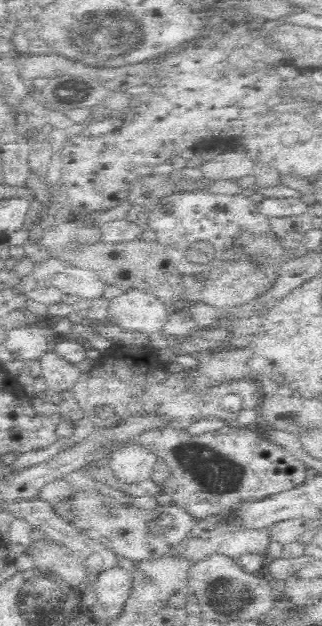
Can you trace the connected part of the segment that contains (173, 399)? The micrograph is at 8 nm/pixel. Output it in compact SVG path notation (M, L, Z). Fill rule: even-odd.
M110 345L109 351L103 352L94 360L91 370L80 374L72 390L69 405L74 405L87 418L94 421L100 430L119 426L123 420L133 416L146 415L148 418L162 420L165 427L179 430L189 428L197 420L217 418L226 424L235 423L236 412L228 412L221 406L221 400L229 394L239 394L241 408L258 409L264 396L255 378L223 377L206 387L195 386L189 370L169 372L168 361L162 360L155 349L149 346ZM110 405L115 416L107 420L95 418L94 410L99 406Z

